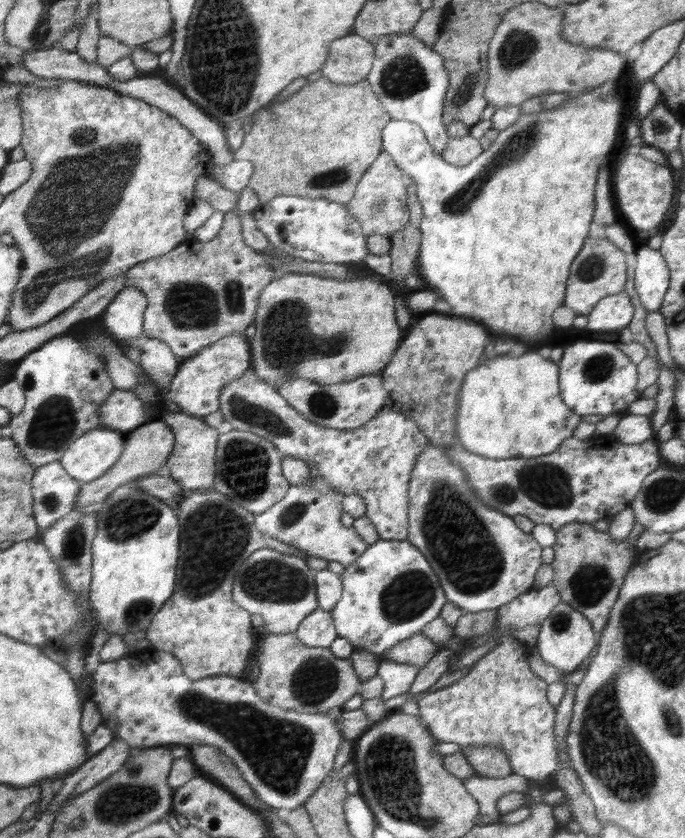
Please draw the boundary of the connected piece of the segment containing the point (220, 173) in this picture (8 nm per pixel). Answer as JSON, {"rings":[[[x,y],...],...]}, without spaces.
{"rings":[[[232,159],[225,165],[215,165],[210,176],[226,190],[239,193],[246,188],[254,165],[249,160]]]}

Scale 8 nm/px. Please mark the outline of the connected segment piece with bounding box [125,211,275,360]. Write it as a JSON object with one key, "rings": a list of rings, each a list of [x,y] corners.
{"rings":[[[228,211],[221,231],[211,241],[184,240],[176,249],[128,269],[125,276],[125,288],[136,287],[149,300],[143,338],[165,342],[182,360],[226,336],[245,335],[246,328],[255,322],[256,304],[275,278],[275,270],[266,255],[246,244],[241,220]]]}

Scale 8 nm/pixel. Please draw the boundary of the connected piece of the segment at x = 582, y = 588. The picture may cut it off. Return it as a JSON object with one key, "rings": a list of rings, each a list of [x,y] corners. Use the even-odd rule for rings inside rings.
{"rings":[[[569,522],[556,532],[552,584],[558,589],[562,602],[573,606],[590,622],[596,634],[606,626],[612,605],[617,601],[625,576],[632,568],[634,552],[627,540],[615,543],[606,531],[598,531],[592,524]]]}

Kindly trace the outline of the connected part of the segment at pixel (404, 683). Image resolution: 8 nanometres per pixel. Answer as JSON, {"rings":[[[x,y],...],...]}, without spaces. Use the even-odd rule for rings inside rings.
{"rings":[[[382,660],[377,670],[377,675],[385,682],[381,697],[390,700],[394,696],[408,693],[418,671],[416,665]]]}

